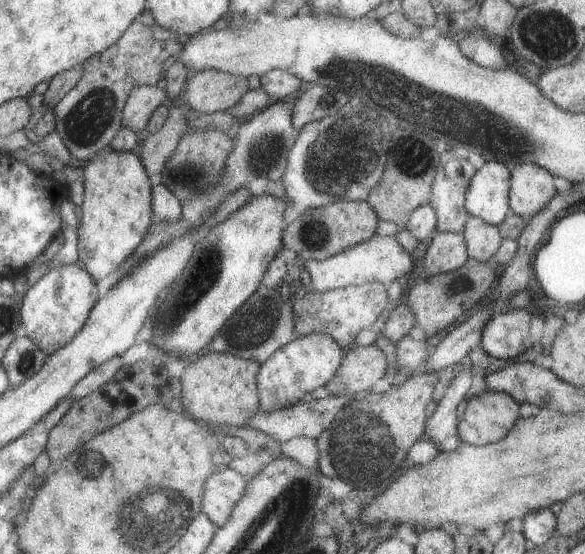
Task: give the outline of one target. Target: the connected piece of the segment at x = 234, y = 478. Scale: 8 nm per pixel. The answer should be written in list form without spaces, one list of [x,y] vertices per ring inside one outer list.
[[[230,467],[208,476],[202,494],[202,513],[216,528],[220,528],[230,516],[238,499],[247,487],[247,478]]]

